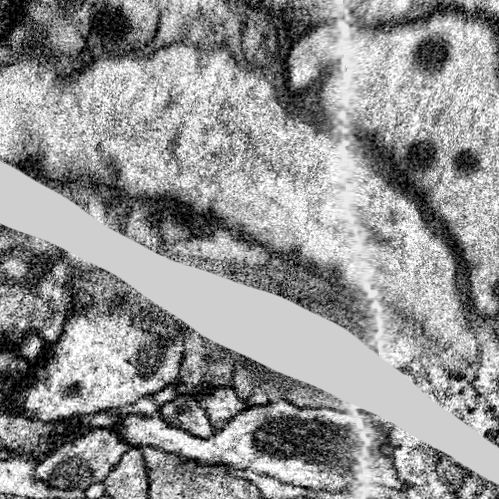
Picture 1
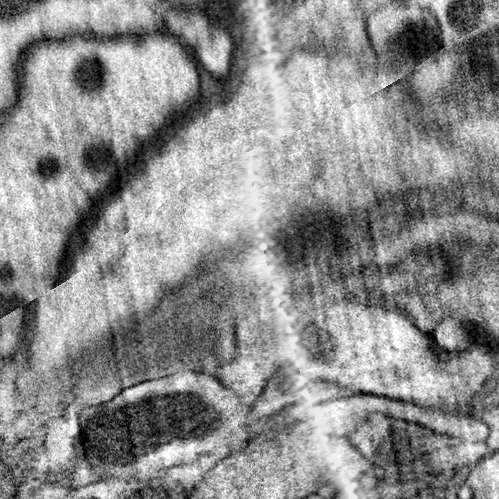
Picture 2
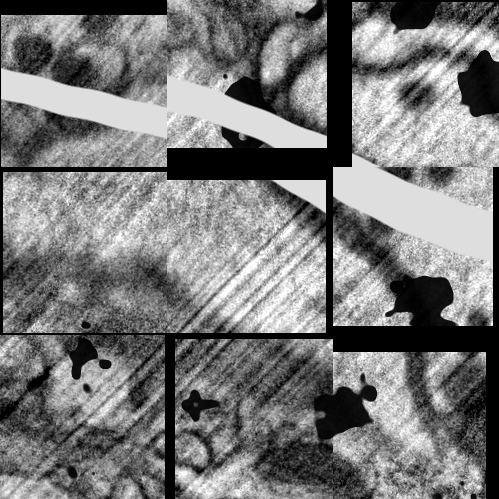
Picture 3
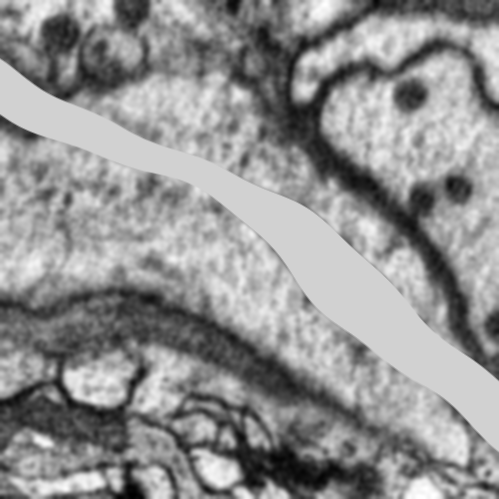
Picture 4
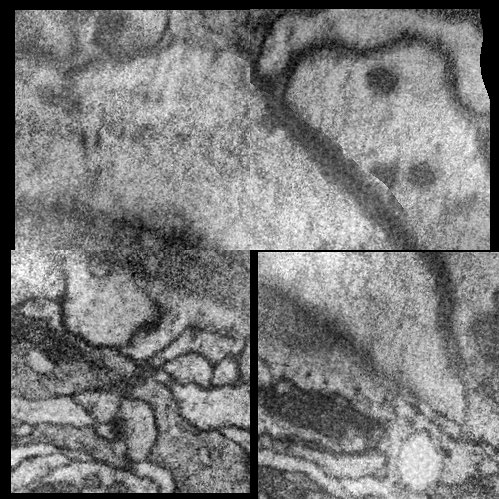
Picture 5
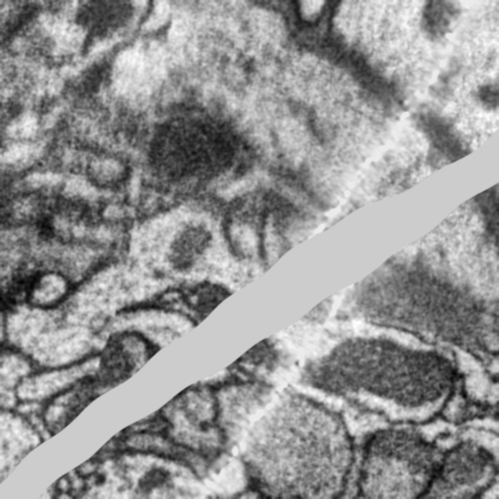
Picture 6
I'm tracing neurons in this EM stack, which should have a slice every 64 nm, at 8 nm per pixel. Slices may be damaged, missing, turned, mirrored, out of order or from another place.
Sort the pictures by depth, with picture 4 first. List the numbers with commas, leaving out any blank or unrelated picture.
4, 5, 3, 1, 2, 6

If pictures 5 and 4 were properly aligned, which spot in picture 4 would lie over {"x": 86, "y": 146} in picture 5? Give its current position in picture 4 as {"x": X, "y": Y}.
{"x": 58, "y": 212}

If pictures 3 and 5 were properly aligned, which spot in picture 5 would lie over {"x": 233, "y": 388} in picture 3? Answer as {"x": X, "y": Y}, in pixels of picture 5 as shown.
{"x": 243, "y": 315}

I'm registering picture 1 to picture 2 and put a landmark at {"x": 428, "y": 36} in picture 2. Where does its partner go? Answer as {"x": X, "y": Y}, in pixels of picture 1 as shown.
{"x": 102, "y": 20}

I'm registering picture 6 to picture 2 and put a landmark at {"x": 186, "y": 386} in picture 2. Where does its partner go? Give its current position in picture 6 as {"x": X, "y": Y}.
{"x": 351, "y": 334}

